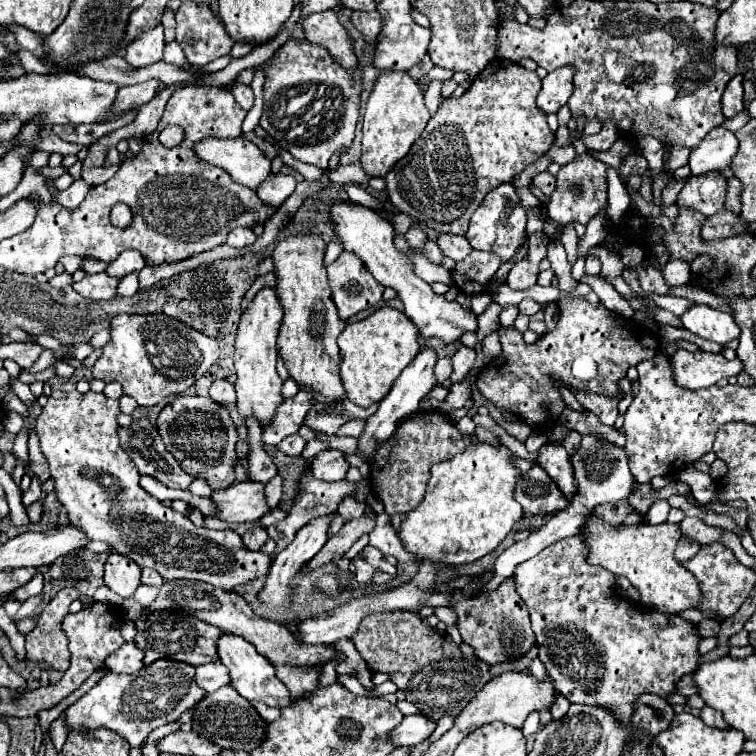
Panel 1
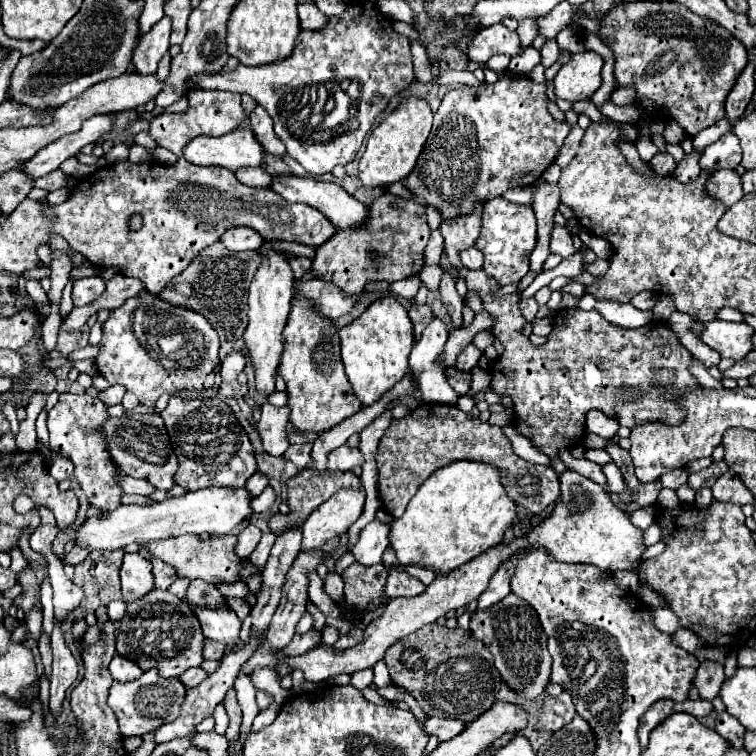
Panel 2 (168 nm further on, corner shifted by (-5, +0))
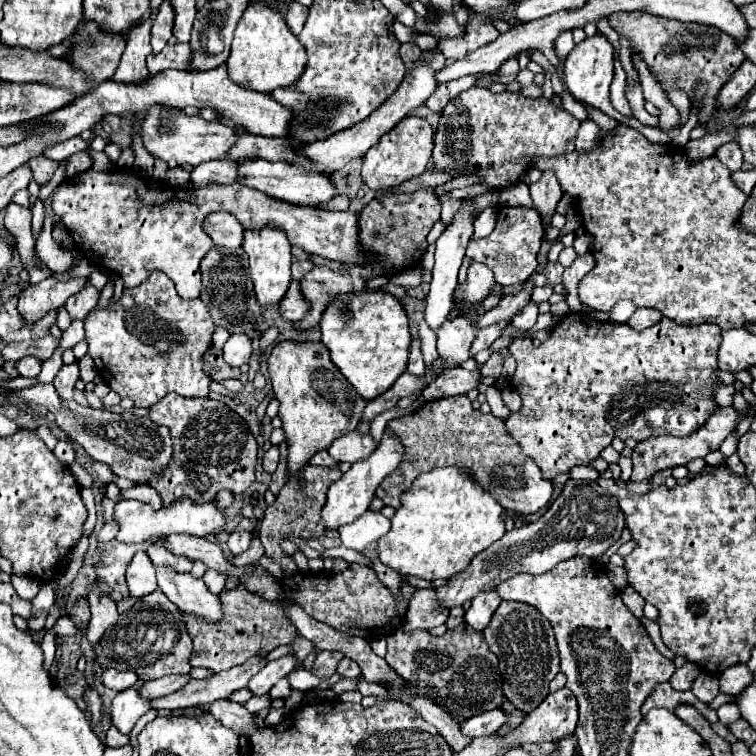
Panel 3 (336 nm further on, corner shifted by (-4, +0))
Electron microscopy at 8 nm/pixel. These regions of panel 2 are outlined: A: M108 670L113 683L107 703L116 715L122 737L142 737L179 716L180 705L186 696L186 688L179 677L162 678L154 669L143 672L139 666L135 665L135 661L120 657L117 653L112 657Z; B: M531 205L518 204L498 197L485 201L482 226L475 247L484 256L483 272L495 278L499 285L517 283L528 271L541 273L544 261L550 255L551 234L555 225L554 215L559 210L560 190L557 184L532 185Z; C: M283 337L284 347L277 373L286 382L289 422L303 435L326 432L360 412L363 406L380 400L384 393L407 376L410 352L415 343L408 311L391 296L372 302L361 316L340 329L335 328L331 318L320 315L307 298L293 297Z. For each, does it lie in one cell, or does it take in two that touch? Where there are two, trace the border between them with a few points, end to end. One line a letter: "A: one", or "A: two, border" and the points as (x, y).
A: two, border (143, 673), (130, 681), (113, 681)
B: two, border (531, 205), (536, 220), (536, 241), (529, 256), (530, 270)
C: two, border (337, 329), (339, 353), (345, 376), (352, 388), (353, 394), (363, 405)

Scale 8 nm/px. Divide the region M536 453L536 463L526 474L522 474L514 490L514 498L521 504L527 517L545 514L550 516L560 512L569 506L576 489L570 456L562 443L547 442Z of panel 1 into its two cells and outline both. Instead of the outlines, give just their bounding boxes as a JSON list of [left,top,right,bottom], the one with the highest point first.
[[536,442,576,498],[514,463,570,516]]

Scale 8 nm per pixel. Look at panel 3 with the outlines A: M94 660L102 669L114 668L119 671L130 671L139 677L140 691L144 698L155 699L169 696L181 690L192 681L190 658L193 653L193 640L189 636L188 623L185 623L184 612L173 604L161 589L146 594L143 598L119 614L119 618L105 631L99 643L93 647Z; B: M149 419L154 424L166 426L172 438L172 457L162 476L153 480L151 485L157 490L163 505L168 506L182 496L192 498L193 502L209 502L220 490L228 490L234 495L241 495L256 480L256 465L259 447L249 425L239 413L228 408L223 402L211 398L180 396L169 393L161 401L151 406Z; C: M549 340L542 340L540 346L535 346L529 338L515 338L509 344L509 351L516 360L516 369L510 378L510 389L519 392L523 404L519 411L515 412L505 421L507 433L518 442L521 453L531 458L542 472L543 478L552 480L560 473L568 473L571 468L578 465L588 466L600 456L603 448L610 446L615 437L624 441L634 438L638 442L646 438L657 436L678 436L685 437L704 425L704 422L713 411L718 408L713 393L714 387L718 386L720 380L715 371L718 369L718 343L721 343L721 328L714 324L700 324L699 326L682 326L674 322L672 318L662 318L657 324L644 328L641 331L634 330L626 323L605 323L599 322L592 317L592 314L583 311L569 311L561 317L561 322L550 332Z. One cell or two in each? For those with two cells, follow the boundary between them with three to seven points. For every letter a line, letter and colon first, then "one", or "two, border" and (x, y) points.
A: two, border (187, 673), (168, 674), (141, 683)
B: one
C: one

